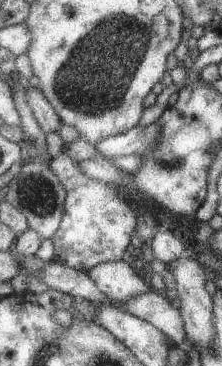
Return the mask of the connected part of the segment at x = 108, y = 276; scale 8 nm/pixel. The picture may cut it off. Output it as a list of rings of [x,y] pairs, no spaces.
[[[130,258],[103,261],[88,274],[113,302],[127,302],[153,289],[145,285],[145,279],[135,271]]]

